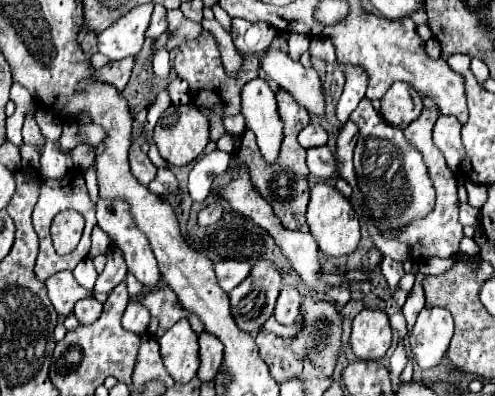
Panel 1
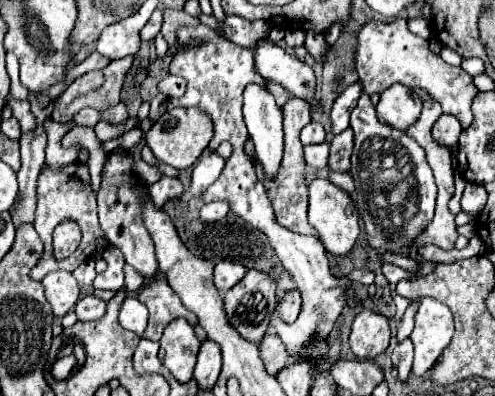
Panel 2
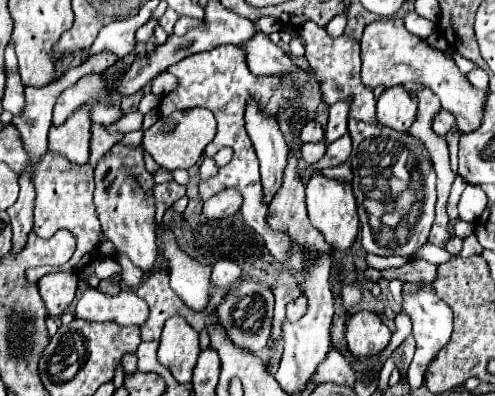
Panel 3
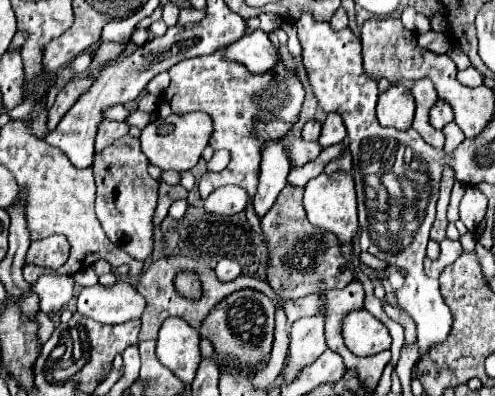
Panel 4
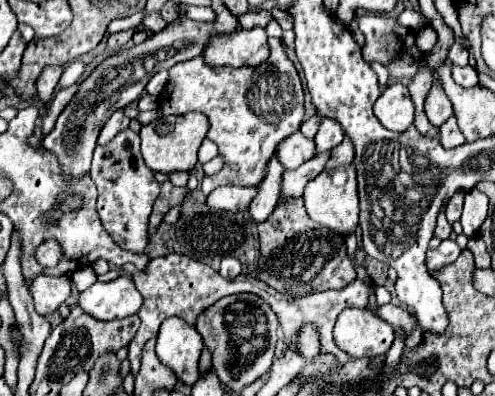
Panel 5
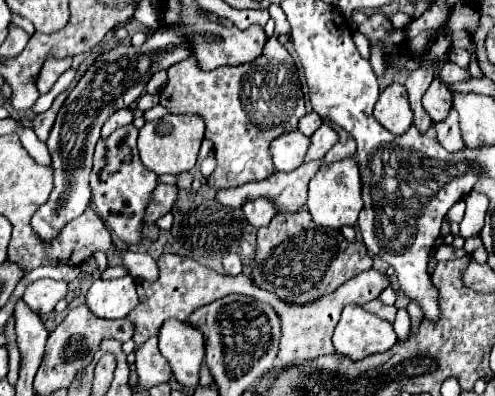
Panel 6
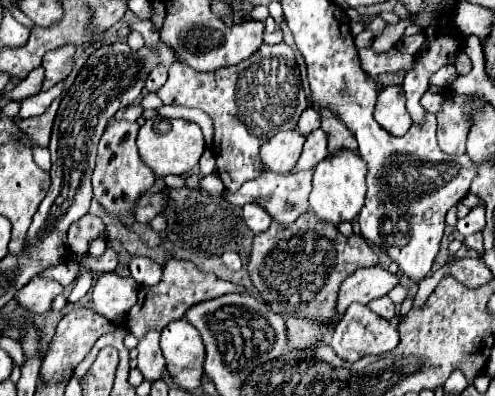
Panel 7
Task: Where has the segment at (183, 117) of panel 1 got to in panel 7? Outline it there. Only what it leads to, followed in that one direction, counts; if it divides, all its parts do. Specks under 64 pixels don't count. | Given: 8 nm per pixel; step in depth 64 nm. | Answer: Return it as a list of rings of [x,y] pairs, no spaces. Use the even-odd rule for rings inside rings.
[[[154,116],[146,120],[146,124],[140,128],[138,134],[138,150],[140,158],[144,164],[156,174],[156,176],[166,176],[166,174],[188,174],[200,160],[204,152],[204,136],[202,130],[196,122],[188,122],[182,118],[160,118]]]

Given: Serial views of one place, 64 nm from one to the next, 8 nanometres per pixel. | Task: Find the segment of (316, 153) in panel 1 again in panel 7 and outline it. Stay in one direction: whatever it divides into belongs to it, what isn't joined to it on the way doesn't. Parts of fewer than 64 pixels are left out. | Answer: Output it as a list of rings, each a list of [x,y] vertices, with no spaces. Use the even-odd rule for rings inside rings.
[[[282,130],[274,134],[260,148],[260,158],[264,166],[272,172],[288,174],[296,166],[296,160],[300,158],[304,140],[306,138],[298,130]]]

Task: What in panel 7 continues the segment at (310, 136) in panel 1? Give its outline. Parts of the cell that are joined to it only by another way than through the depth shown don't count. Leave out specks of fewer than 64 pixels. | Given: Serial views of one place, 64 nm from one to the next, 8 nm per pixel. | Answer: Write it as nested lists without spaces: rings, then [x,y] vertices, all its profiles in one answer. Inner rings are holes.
[[[306,108],[298,120],[298,130],[308,136],[316,128],[320,128],[320,114],[314,108]]]

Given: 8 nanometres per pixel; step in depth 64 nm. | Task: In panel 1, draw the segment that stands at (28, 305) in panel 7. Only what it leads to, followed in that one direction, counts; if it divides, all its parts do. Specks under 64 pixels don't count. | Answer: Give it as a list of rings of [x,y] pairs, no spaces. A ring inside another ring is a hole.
[[[58,272],[54,274],[52,278],[46,280],[46,286],[48,286],[48,296],[50,296],[50,302],[54,304],[56,312],[60,316],[68,316],[72,314],[74,310],[74,304],[82,298],[88,298],[92,296],[92,290],[86,290],[82,288],[74,274],[72,272]]]

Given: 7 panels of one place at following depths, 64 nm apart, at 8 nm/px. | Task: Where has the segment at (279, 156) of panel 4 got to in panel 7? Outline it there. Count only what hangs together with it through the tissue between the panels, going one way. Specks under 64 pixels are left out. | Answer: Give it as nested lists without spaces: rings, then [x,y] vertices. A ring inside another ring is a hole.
[[[246,204],[242,210],[246,216],[246,224],[254,234],[264,232],[270,226],[272,218],[268,218],[268,212],[264,212],[264,208],[260,204]]]

